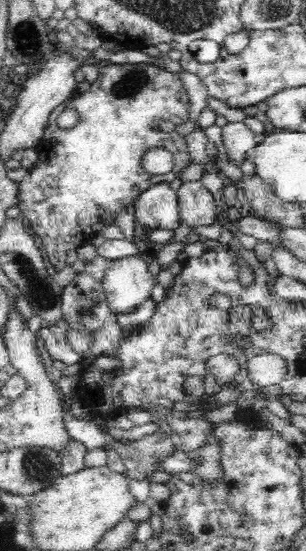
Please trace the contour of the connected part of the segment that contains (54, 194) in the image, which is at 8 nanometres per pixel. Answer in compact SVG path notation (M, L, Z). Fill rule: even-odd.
M109 62L99 67L98 77L90 83L87 91L77 99L64 101L50 113L43 137L34 147L38 154L37 162L21 181L16 205L57 270L66 263L67 251L76 250L90 241L103 225L112 223L116 212L128 209L137 195L153 184L173 182L193 162L186 136L174 130L176 125L190 120L190 107L190 95L179 74L170 74L152 63ZM69 108L77 111L77 121L71 127L61 127L58 117ZM155 148L167 149L174 155L173 170L165 175L150 175L141 166L141 157Z

